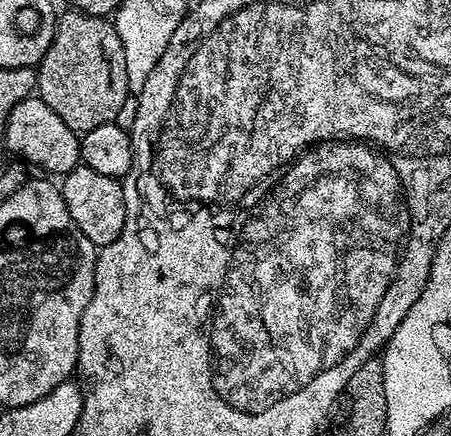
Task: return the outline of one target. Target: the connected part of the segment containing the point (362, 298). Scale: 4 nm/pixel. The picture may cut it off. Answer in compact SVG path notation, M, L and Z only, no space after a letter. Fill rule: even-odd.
M173 31L164 54L157 60L157 65L145 79L145 85L134 98L135 118L129 124L129 132L135 168L121 181L125 195L125 227L121 227L119 237L127 237L127 241L131 241L131 237L139 237L139 265L143 265L143 277L159 277L159 285L151 285L155 301L167 301L167 297L159 297L159 293L179 293L179 289L183 289L183 293L187 293L187 289L195 289L195 293L203 293L203 301L211 297L211 301L207 301L207 309L203 309L203 321L199 321L199 333L203 333L203 345L207 345L207 381L211 381L211 393L215 393L215 397L219 397L219 401L223 401L223 405L227 405L231 413L243 413L243 417L263 417L263 413L271 413L275 405L287 405L287 401L291 401L295 393L303 393L303 389L307 389L311 381L319 381L323 373L339 369L339 365L343 365L343 361L347 361L347 357L351 357L351 353L355 353L355 349L363 345L363 337L375 337L375 341L386 346L390 338L388 333L367 333L367 329L371 329L371 325L383 325L383 321L391 321L391 317L383 317L383 313L387 313L387 309L395 305L391 297L395 297L399 273L403 273L403 265L407 265L407 249L411 249L411 241L419 237L419 233L415 233L415 209L411 209L411 181L407 181L407 177L415 177L415 173L407 173L407 169L423 169L423 155L391 156L367 143L332 139L312 145L302 156L290 162L274 180L261 181L253 186L243 196L238 207L200 204L188 207L184 202L172 199L167 188L160 183L158 172L150 168L139 168L141 165L154 166L159 133L171 110L177 83L185 71L185 63L193 59L193 51L197 51L202 42L199 37L179 37L178 31Z

